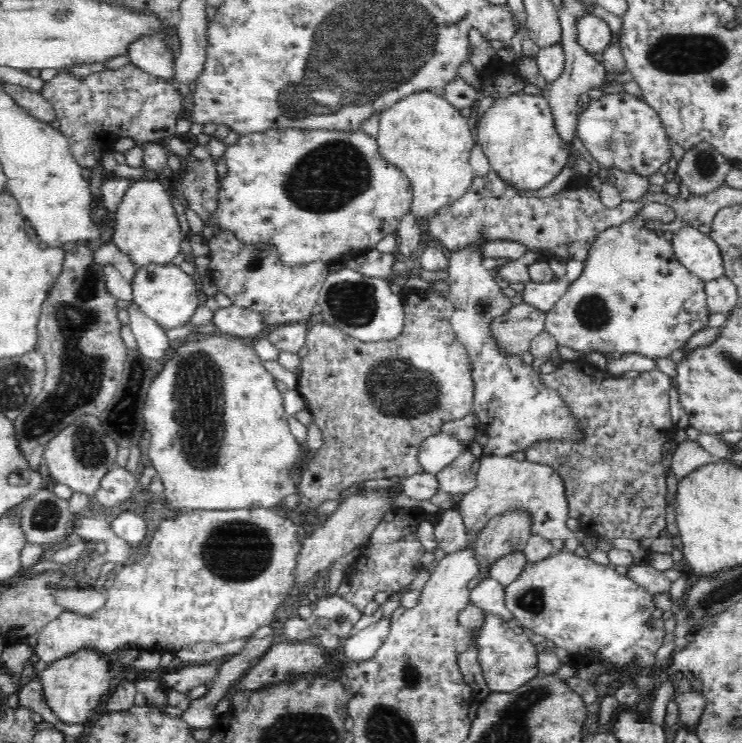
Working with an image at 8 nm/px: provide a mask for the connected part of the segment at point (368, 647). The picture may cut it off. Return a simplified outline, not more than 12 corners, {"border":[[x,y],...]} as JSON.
{"border":[[392,615],[345,638],[344,656],[369,657],[386,638]]}

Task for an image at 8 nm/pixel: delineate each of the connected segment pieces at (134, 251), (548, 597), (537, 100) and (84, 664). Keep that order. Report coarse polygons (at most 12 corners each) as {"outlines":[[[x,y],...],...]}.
{"outlines":[[[157,176],[132,180],[109,242],[136,266],[167,263],[182,230]],[[563,548],[527,560],[504,608],[569,654],[640,665],[665,639],[652,595]],[[544,95],[495,101],[476,129],[491,170],[522,190],[570,164]],[[84,645],[38,672],[51,710],[83,724],[110,668]]]}

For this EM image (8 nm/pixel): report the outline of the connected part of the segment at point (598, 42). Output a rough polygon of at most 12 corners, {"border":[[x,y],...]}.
{"border":[[604,17],[580,18],[578,41],[592,55],[611,46]]}

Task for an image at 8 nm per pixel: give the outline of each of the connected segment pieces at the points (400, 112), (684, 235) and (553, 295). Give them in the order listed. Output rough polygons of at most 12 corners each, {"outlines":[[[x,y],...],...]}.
{"outlines":[[[442,94],[383,110],[379,153],[410,179],[414,215],[475,177],[468,119]],[[693,226],[668,234],[676,258],[704,282],[724,274],[720,247]],[[568,274],[524,285],[524,304],[546,313],[564,294]]]}

